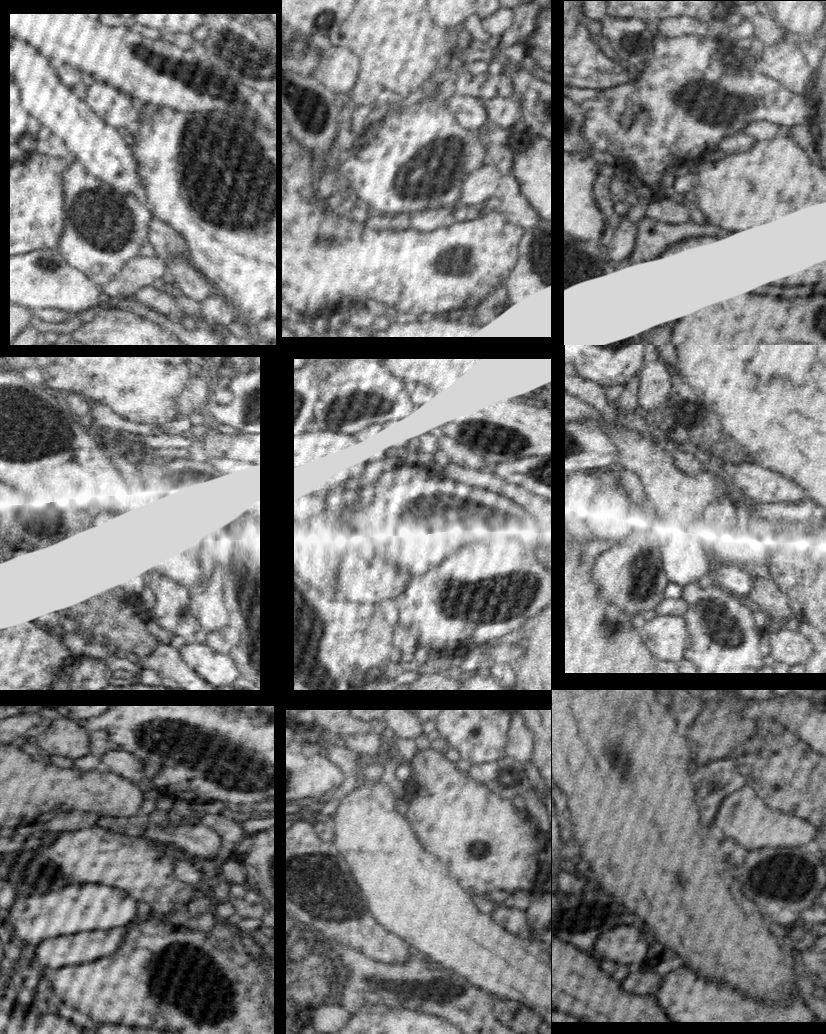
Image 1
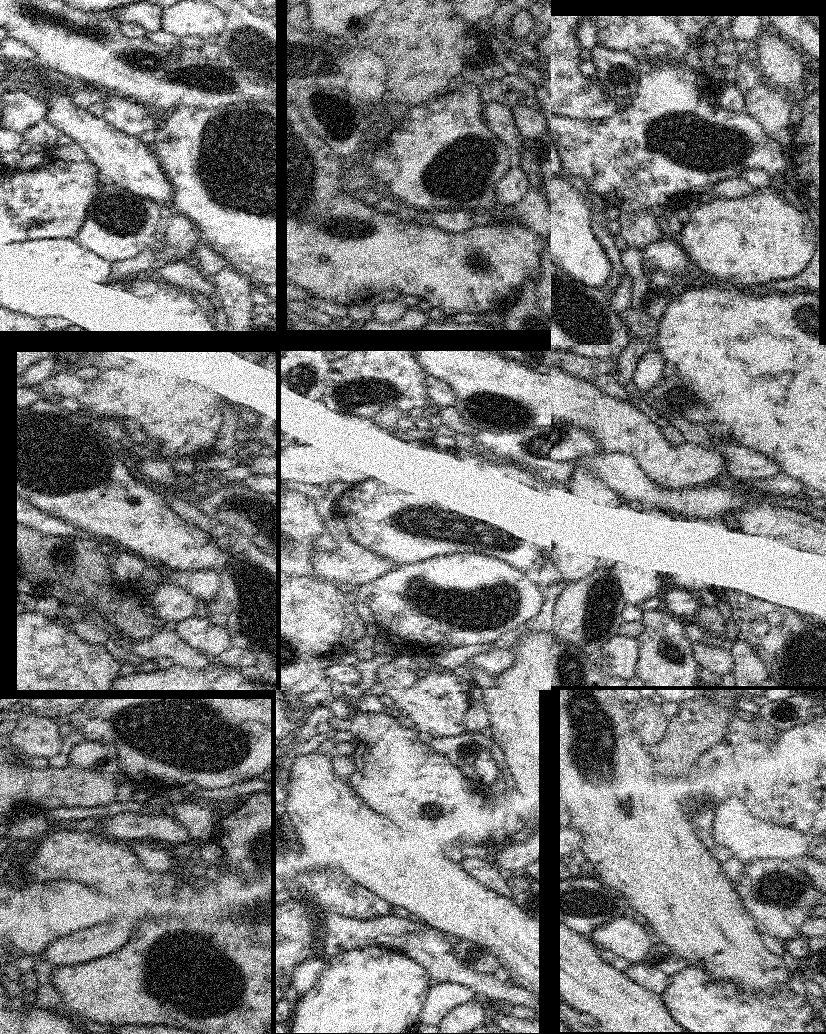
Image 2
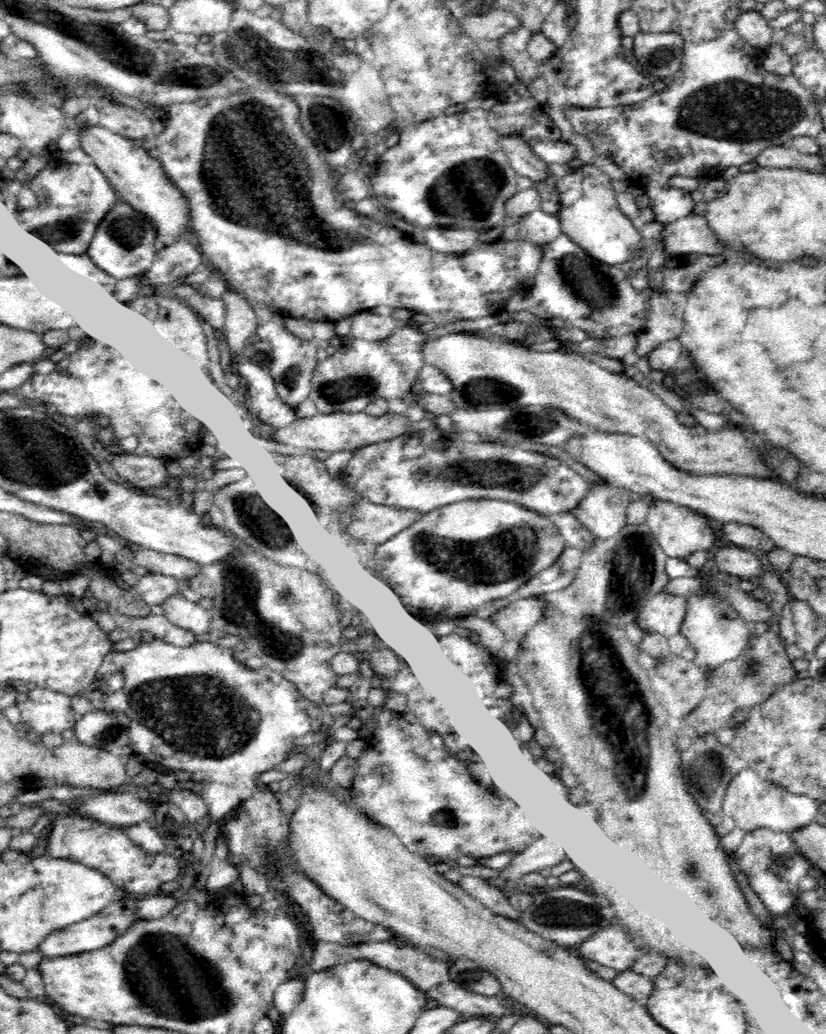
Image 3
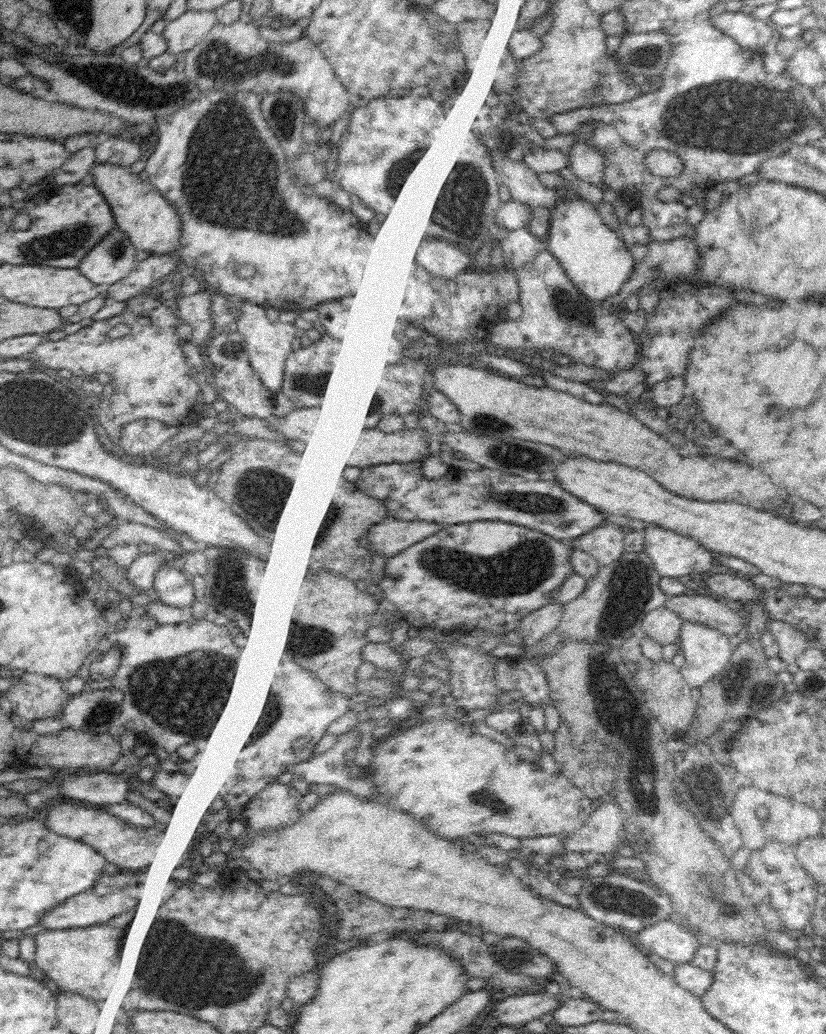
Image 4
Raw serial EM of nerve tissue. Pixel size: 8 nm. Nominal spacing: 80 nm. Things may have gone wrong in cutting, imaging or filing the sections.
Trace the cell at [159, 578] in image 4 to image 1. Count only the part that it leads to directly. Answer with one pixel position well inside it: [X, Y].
[218, 669]

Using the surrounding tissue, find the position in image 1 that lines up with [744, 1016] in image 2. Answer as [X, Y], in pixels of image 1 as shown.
[741, 1001]

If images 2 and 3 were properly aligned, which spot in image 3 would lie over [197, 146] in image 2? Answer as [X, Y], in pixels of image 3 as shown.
[197, 149]

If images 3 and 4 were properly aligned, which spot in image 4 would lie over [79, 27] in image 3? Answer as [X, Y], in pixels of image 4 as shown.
[83, 67]

